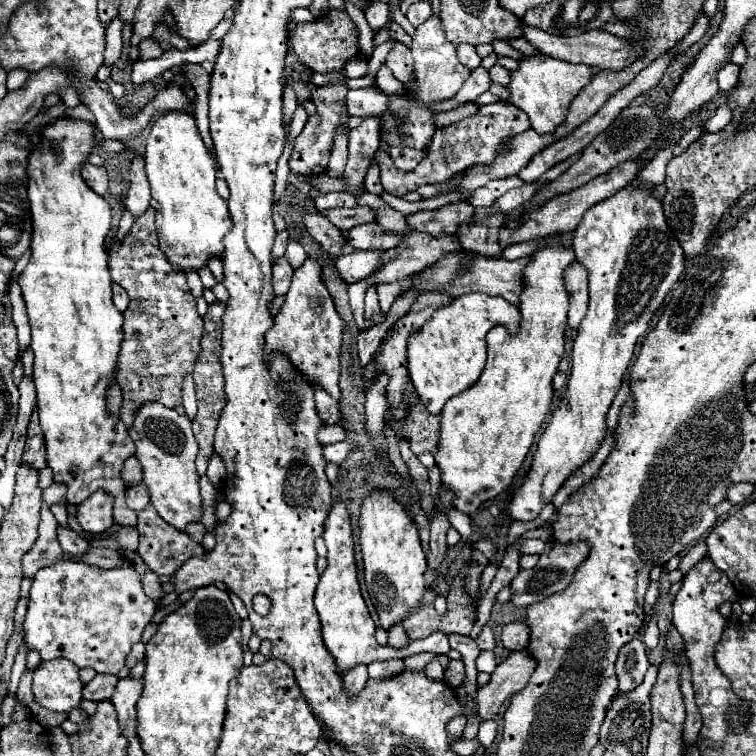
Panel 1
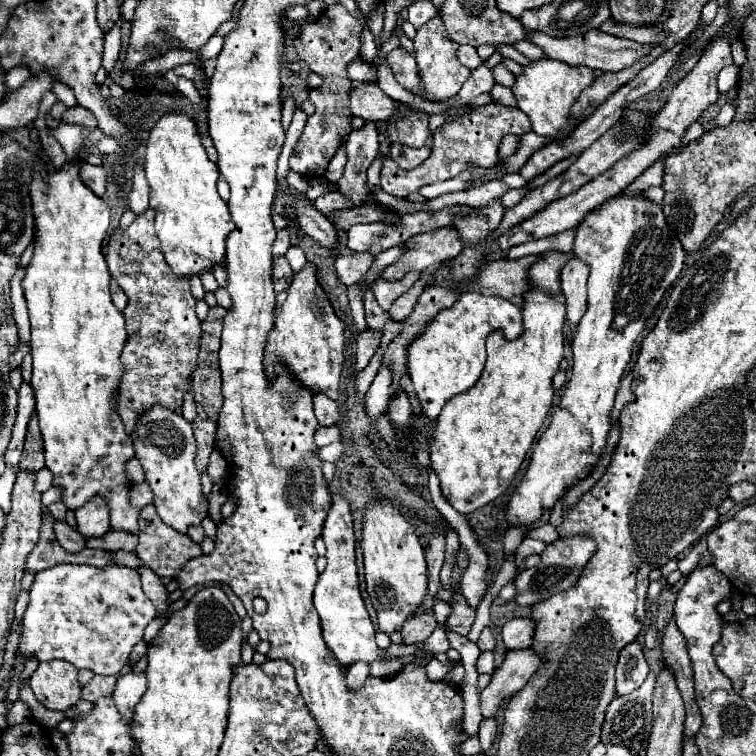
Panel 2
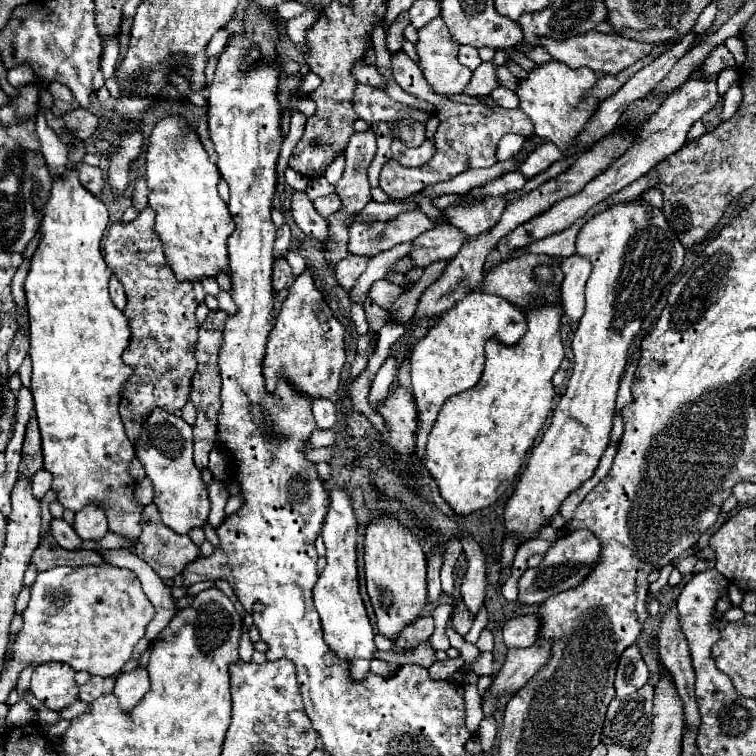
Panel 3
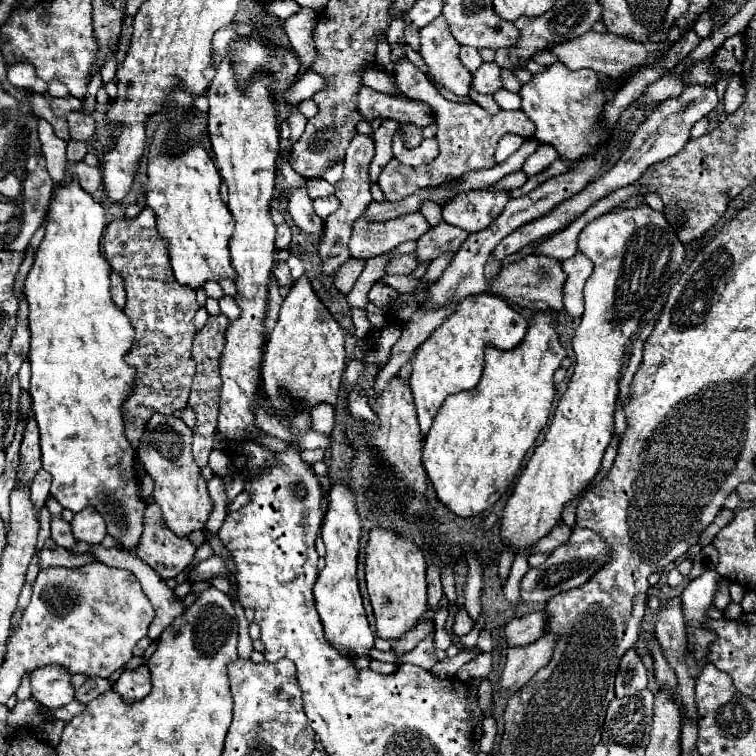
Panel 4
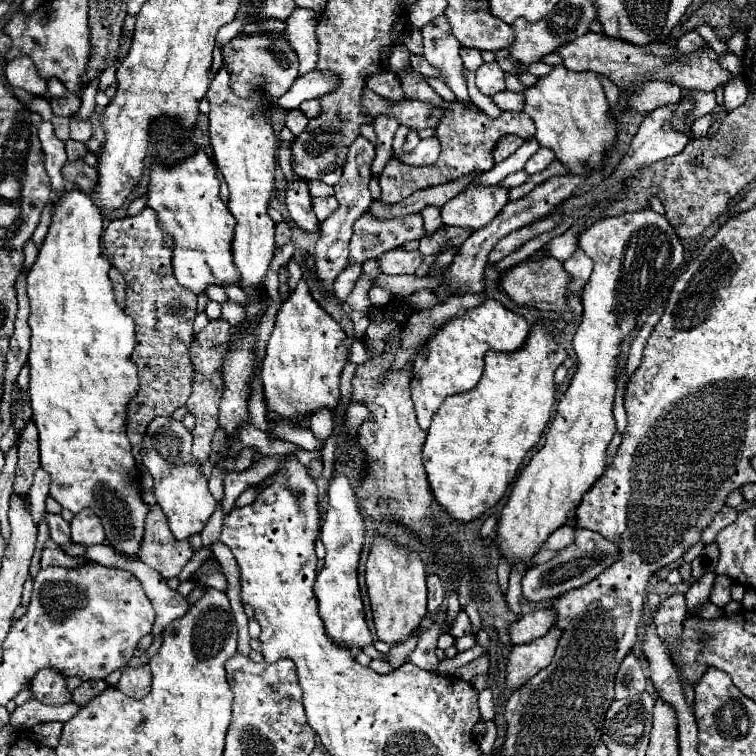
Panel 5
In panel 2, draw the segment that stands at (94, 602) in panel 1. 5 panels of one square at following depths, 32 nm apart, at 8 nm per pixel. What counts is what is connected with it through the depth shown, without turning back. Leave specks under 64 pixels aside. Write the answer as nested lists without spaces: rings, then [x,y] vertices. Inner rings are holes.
[[[56,564],[42,572],[36,572],[34,584],[30,588],[30,604],[22,620],[22,638],[18,654],[24,658],[36,654],[40,662],[62,658],[74,664],[78,670],[90,668],[94,674],[114,674],[122,670],[128,662],[128,654],[136,642],[142,640],[144,628],[154,620],[156,608],[152,600],[144,594],[140,584],[140,574],[126,566],[96,568],[86,564]]]

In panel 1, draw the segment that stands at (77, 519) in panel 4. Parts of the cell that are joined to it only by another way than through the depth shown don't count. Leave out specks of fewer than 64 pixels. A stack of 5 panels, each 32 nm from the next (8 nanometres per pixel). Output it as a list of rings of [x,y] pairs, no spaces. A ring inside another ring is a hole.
[[[96,490],[84,504],[78,506],[78,522],[86,532],[104,532],[114,524],[114,514],[112,514],[112,502],[114,496],[108,494],[106,490]]]

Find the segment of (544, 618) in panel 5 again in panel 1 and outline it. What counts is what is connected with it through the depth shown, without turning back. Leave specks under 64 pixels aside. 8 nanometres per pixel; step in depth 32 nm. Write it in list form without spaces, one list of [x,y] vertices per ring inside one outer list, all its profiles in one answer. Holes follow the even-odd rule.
[[[524,620],[518,622],[510,622],[504,626],[502,630],[502,644],[506,650],[514,652],[514,650],[524,650],[528,642],[528,626],[524,624]]]

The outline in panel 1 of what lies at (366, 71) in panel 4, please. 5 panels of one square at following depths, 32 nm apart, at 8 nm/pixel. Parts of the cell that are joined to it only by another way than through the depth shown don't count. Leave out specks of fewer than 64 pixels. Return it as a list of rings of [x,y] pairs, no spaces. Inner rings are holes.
[[[356,56],[352,58],[348,64],[346,64],[346,76],[348,78],[360,78],[366,74],[366,60],[362,56]]]

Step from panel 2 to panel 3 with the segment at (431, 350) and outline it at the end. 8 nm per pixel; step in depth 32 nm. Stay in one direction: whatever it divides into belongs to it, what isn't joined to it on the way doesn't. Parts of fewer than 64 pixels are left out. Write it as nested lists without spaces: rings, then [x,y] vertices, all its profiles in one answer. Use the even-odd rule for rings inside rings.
[[[484,292],[466,294],[450,310],[446,310],[438,318],[438,322],[436,322],[436,318],[438,316],[424,320],[418,326],[418,330],[414,330],[414,338],[406,346],[406,352],[408,352],[410,346],[418,340],[410,350],[408,362],[412,366],[410,368],[412,388],[414,388],[414,398],[418,404],[417,454],[421,463],[424,460],[428,435],[442,404],[450,396],[460,394],[464,390],[470,390],[480,380],[480,374],[484,368],[484,344],[486,344],[486,340],[498,338],[504,344],[514,344],[526,332],[524,314],[516,306],[512,306],[508,300],[504,300],[500,296],[490,296]]]

